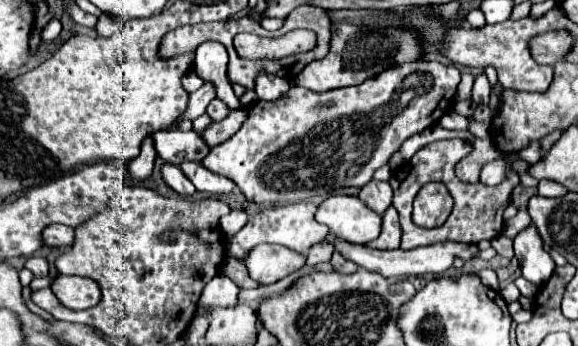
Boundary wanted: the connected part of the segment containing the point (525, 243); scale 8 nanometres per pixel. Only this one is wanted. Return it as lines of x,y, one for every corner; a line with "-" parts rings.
534,226
522,230
514,238
514,254
520,262
522,276
528,282
542,286
542,284
546,284
546,280
550,280
556,264
550,258
550,254
544,250
542,238

